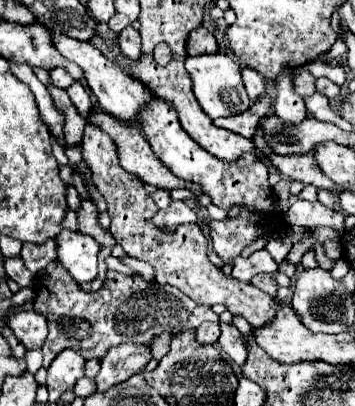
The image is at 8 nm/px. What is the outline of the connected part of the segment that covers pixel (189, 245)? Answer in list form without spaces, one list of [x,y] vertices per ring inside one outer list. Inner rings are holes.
[[[86,121],[86,127],[84,127],[82,157],[92,171],[92,179],[96,183],[96,187],[100,189],[100,193],[104,195],[104,199],[108,203],[108,215],[112,219],[112,225],[110,225],[112,237],[116,239],[118,245],[122,245],[126,255],[148,261],[156,271],[154,279],[158,283],[168,283],[172,287],[178,287],[184,295],[188,295],[190,299],[200,301],[204,305],[224,303],[230,313],[242,315],[254,327],[264,327],[264,325],[272,323],[280,303],[272,295],[256,289],[250,283],[236,281],[234,277],[224,275],[216,265],[212,265],[208,259],[208,249],[206,249],[208,241],[198,225],[184,223],[172,233],[172,231],[160,229],[152,223],[152,217],[158,211],[156,203],[146,193],[140,177],[136,177],[120,167],[116,143],[108,137],[108,133],[104,133],[92,121]]]

